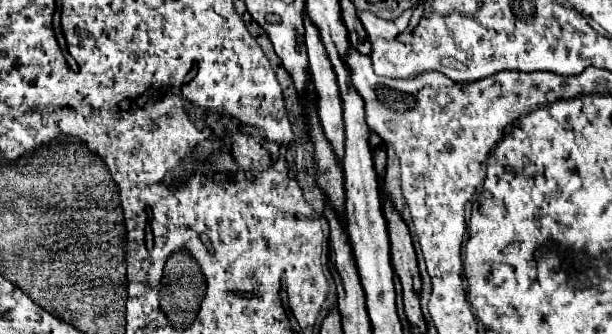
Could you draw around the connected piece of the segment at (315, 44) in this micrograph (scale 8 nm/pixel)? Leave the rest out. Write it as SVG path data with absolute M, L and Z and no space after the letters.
M305 18L305 44L307 44L307 52L309 52L313 86L315 86L315 94L317 94L317 114L319 114L323 132L333 148L333 154L341 162L341 156L345 154L345 146L343 146L345 144L345 126L343 126L341 96L339 96L335 72L327 58L325 46L319 40L317 28L307 18Z

